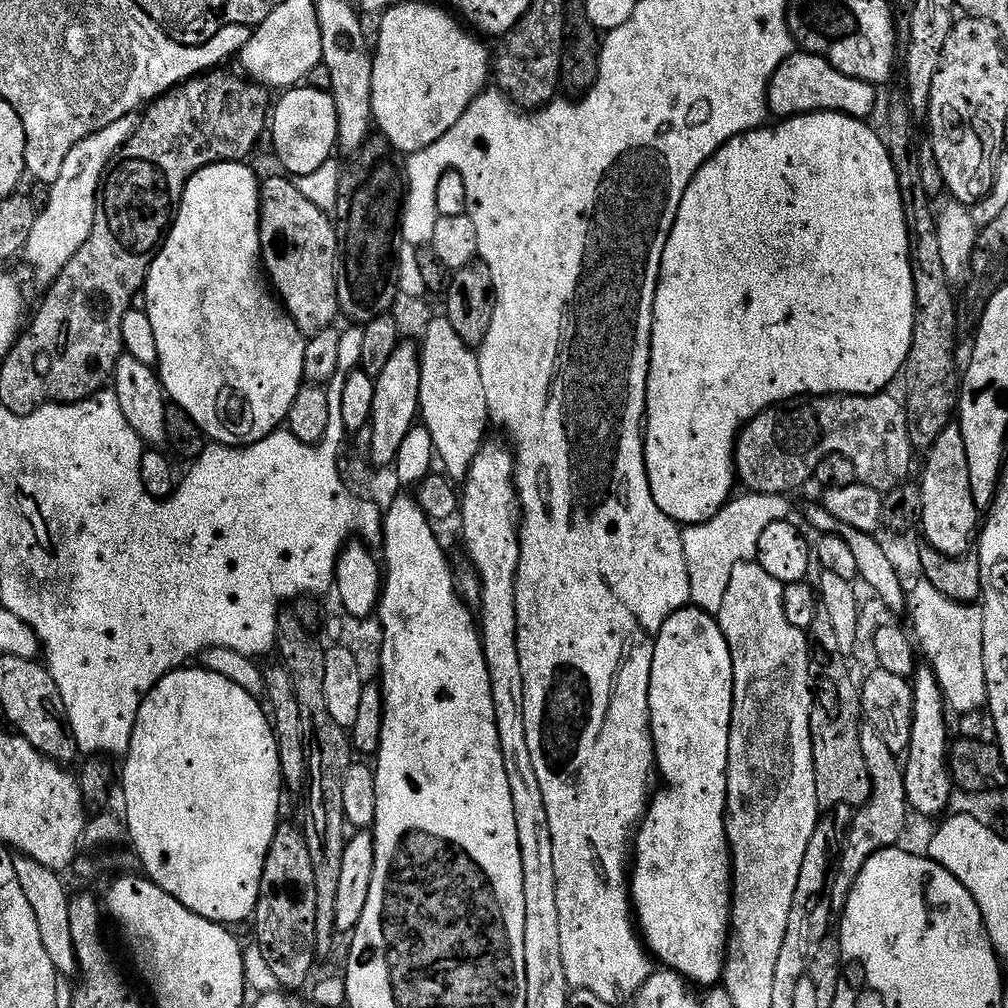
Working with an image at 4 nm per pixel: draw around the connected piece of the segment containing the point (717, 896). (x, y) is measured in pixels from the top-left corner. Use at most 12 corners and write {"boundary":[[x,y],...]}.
{"boundary":[[711,612],[654,642],[664,779],[634,832],[630,907],[693,985],[724,970],[732,663]]}

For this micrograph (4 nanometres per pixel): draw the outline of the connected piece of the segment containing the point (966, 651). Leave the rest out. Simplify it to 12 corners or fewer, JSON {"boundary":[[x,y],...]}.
{"boundary":[[921,579],[917,645],[958,712],[987,701],[982,612]]}

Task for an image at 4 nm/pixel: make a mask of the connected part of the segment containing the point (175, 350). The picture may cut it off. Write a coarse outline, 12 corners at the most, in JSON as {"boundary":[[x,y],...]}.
{"boundary":[[188,179],[142,307],[171,403],[263,440],[305,337],[262,275],[260,185]]}

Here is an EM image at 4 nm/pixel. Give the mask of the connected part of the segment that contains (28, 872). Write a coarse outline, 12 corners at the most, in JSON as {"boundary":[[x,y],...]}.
{"boundary":[[13,855],[42,947],[61,977],[77,971],[61,873]]}

